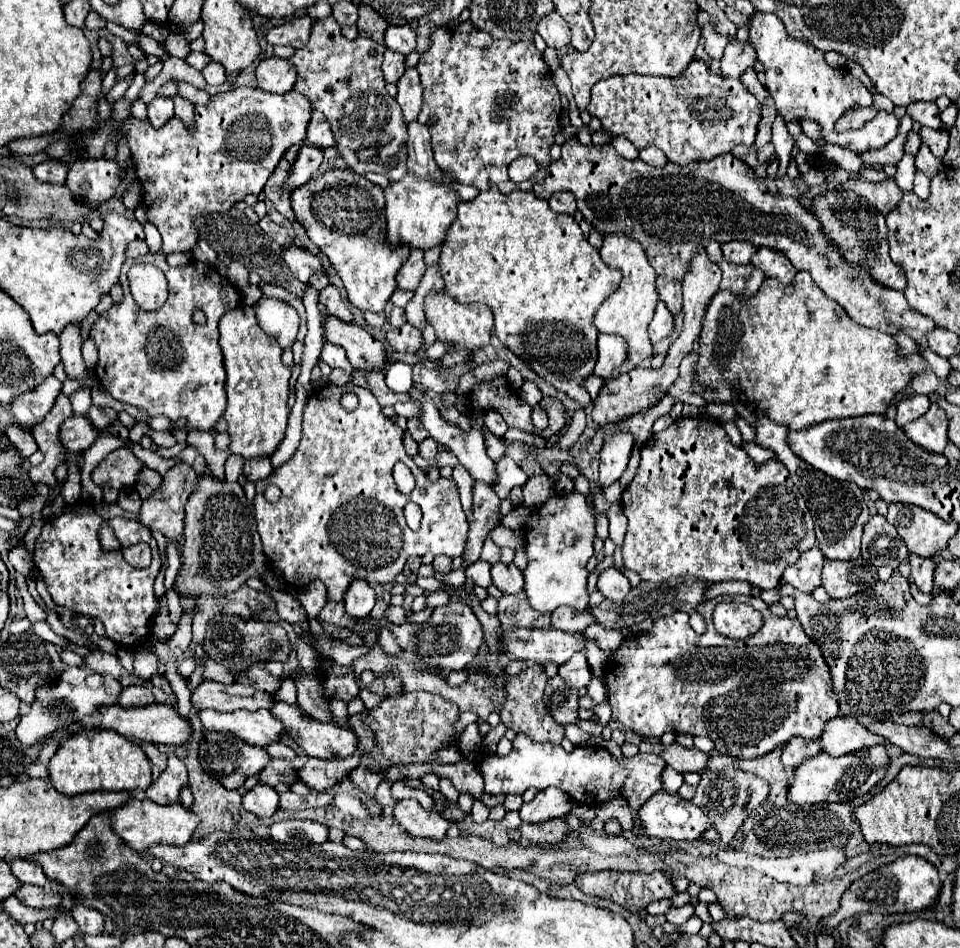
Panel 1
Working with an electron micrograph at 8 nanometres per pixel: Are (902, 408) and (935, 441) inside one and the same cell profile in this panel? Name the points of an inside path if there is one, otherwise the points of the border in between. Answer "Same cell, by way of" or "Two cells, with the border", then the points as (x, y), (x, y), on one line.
Two cells, with the border (902, 428), (903, 425), (916, 421), (917, 419), (919, 419), (919, 417), (925, 415), (925, 413), (929, 410), (929, 407), (932, 404)

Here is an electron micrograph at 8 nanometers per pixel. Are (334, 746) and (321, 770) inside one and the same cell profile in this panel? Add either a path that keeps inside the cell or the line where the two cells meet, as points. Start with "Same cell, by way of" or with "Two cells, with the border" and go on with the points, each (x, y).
Two cells, with the border (310, 758), (314, 757), (318, 760), (341, 760), (349, 758), (355, 752), (356, 746), (358, 745), (358, 740)

